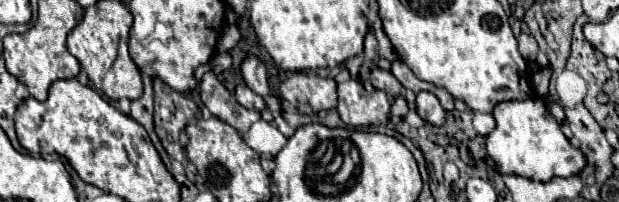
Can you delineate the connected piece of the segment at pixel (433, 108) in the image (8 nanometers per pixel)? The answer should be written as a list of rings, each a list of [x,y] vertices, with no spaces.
[[[420,92],[416,96],[416,106],[424,122],[430,122],[432,126],[442,126],[446,122],[446,112],[432,92]]]

